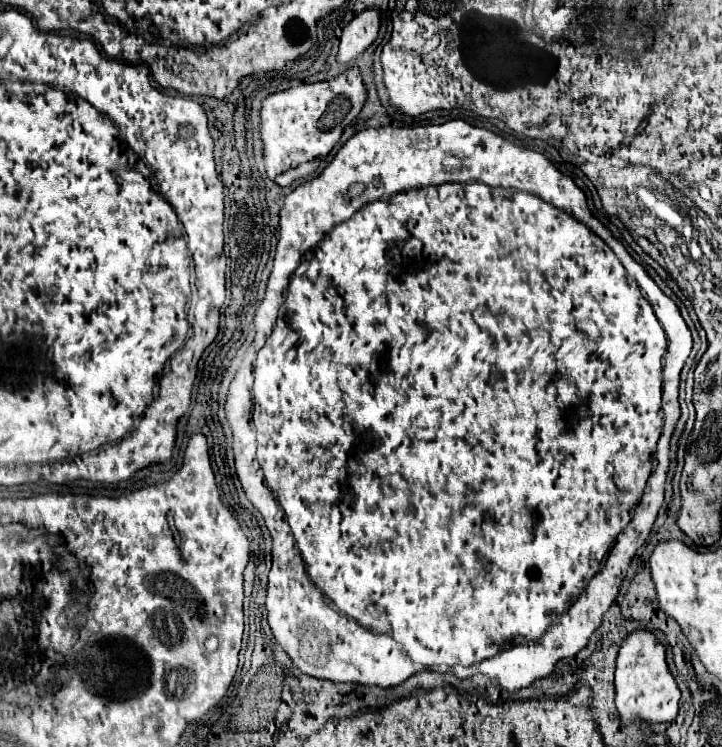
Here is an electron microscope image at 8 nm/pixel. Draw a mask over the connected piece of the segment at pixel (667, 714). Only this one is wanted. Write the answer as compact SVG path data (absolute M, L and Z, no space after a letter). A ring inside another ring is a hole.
M634 631L624 639L616 657L616 709L624 725L634 721L670 723L678 715L680 689L666 665L666 651L662 643L648 631Z

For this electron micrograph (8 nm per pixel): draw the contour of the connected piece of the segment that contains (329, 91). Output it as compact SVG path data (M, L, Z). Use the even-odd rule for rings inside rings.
M346 69L322 83L298 85L268 95L260 109L260 139L264 143L264 167L268 179L280 187L288 187L296 179L302 179L304 175L298 173L298 167L318 157L326 157L342 135L344 117L356 117L364 101L366 89L358 69Z

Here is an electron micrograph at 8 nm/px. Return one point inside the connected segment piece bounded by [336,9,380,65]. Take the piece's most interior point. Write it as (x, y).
(359, 34)

